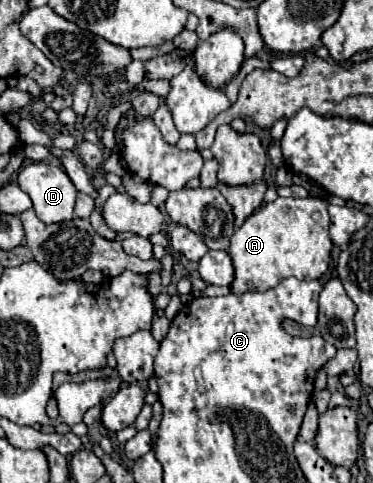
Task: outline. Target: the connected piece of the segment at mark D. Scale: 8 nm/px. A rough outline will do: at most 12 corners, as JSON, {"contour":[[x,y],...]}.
{"contour":[[31,163],[17,183],[43,223],[73,219],[63,167]]}

